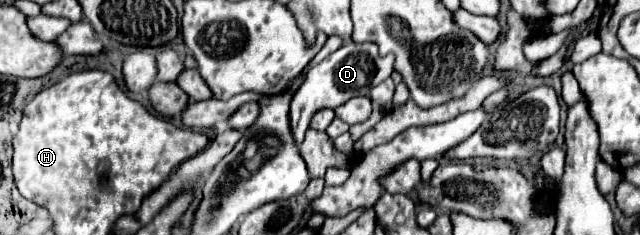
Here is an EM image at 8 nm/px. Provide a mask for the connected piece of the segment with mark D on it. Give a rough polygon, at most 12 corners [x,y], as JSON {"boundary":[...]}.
{"boundary":[[345,42],[305,76],[289,106],[295,142],[323,108],[367,96],[393,72],[375,44]]}

